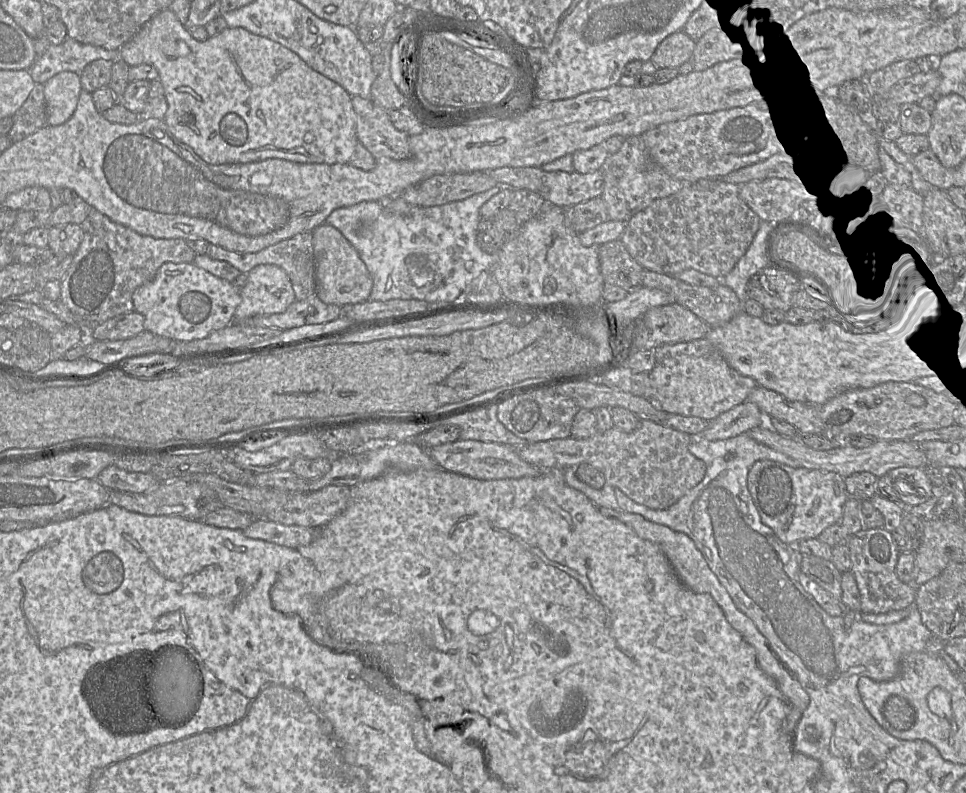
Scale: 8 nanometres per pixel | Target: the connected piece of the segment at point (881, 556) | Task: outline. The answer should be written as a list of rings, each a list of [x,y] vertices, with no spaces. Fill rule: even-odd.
[[[882,528],[863,529],[848,539],[851,571],[861,597],[860,612],[883,614],[899,611],[915,604],[917,586],[900,581],[896,565],[900,552],[891,532]]]

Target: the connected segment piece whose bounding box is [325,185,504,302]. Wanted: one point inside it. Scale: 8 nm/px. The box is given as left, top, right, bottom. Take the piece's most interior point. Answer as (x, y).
(431, 254)

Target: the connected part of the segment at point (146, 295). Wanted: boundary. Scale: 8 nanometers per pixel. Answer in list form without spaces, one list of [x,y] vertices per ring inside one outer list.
[[[166,262],[152,281],[134,291],[132,299],[134,311],[144,317],[144,331],[173,340],[193,341],[231,324],[241,294],[231,282],[194,263]]]

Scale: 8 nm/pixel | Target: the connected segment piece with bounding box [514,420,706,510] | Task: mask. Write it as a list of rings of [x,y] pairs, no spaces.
[[[640,420],[638,428],[632,432],[624,432],[614,426],[603,433],[596,433],[586,439],[569,437],[514,447],[524,461],[542,468],[545,470],[544,472],[559,472],[581,463],[592,464],[604,473],[607,483],[613,488],[620,489],[633,501],[651,509],[663,510],[676,503],[689,490],[698,485],[705,476],[706,465],[701,459],[690,453],[688,449],[690,441],[691,436],[685,432],[650,420]]]

